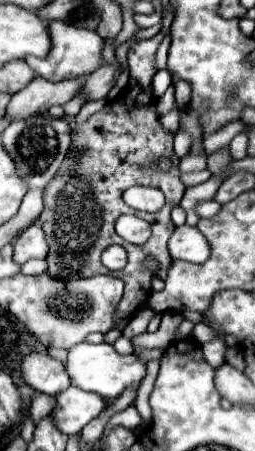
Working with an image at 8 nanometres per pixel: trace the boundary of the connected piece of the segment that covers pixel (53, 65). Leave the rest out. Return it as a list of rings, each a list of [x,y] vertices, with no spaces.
[[[59,20],[49,22],[51,28],[51,40],[53,48],[47,58],[35,58],[29,56],[25,62],[35,68],[35,72],[51,82],[61,82],[61,80],[71,80],[71,78],[81,78],[91,72],[95,72],[103,64],[103,46],[105,40],[97,36],[97,32],[87,32],[85,28],[75,28],[73,24],[65,24]]]

